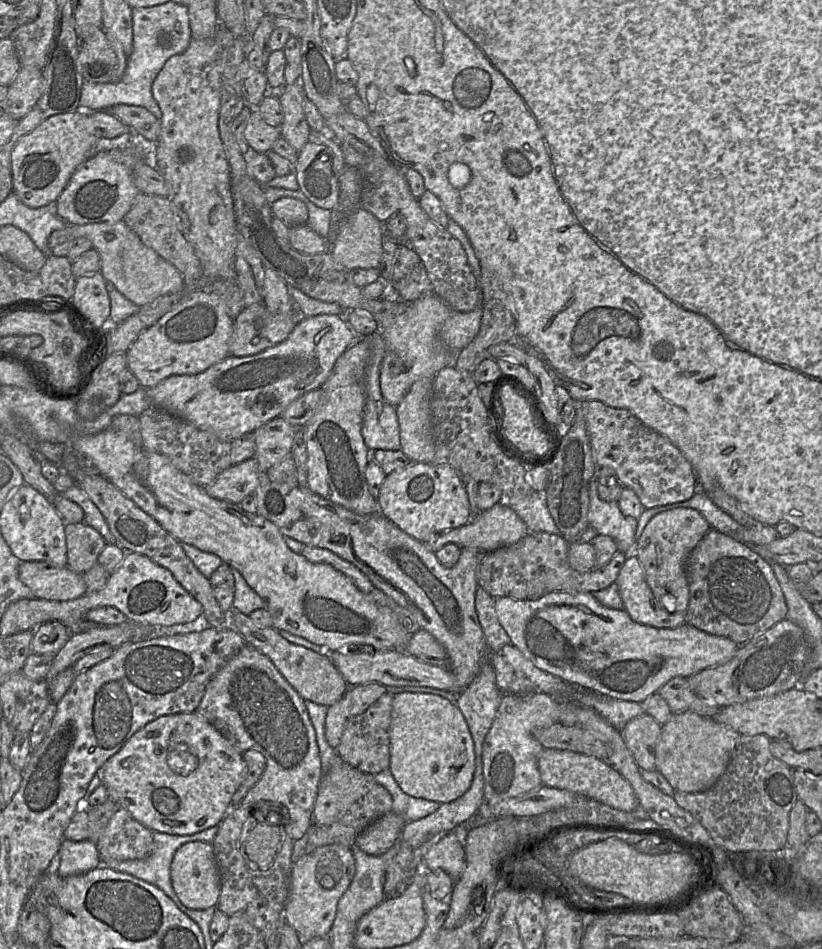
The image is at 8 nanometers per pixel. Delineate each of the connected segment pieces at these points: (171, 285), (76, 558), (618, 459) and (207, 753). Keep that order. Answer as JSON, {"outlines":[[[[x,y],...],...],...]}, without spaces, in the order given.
{"outlines":[[[[123,220],[117,222],[97,222],[89,224],[68,224],[61,230],[53,231],[49,237],[48,245],[51,249],[66,241],[73,241],[76,238],[85,237],[89,239],[100,256],[101,269],[100,273],[107,282],[111,282],[116,289],[128,300],[135,305],[144,306],[156,298],[179,293],[184,290],[185,284],[181,273],[177,268],[162,258],[155,250],[147,247],[139,238],[139,236],[129,228]]],[[[65,523],[67,566],[78,574],[87,572],[107,545],[99,532],[90,526]]],[[[599,400],[585,403],[587,431],[597,467],[612,468],[625,487],[631,488],[646,508],[654,508],[689,500],[698,489],[691,464],[668,438],[647,427],[627,409],[610,407]]],[[[197,712],[158,717],[135,732],[122,748],[100,768],[109,797],[153,832],[188,835],[217,826],[231,809],[234,793],[246,775],[246,763],[236,749],[212,724]]]]}

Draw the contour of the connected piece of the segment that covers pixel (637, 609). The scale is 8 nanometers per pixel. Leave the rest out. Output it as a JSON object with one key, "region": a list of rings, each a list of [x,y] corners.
{"region":[[[627,554],[616,583],[624,609],[635,622],[656,628],[676,628],[686,623],[685,613],[670,612],[669,607],[656,600],[646,584],[643,566],[634,554]]]}

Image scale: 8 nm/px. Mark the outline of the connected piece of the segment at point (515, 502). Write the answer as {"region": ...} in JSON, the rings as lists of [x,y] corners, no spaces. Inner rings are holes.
{"region":[[[534,491],[528,497],[503,498],[502,502],[517,513],[530,532],[560,534],[549,512],[545,491]]]}

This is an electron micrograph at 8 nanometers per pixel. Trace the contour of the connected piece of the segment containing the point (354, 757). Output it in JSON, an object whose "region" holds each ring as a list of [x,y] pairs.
{"region":[[[386,692],[363,713],[349,717],[336,748],[337,754],[345,762],[367,774],[377,774],[389,768],[392,703],[393,694]]]}

